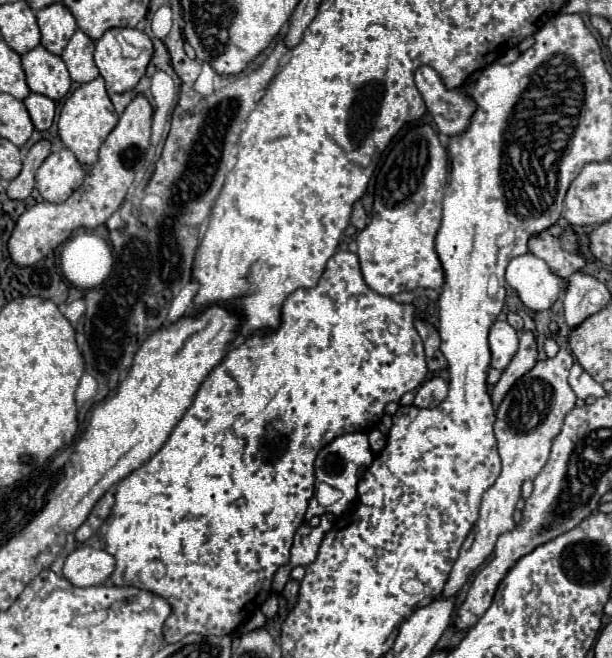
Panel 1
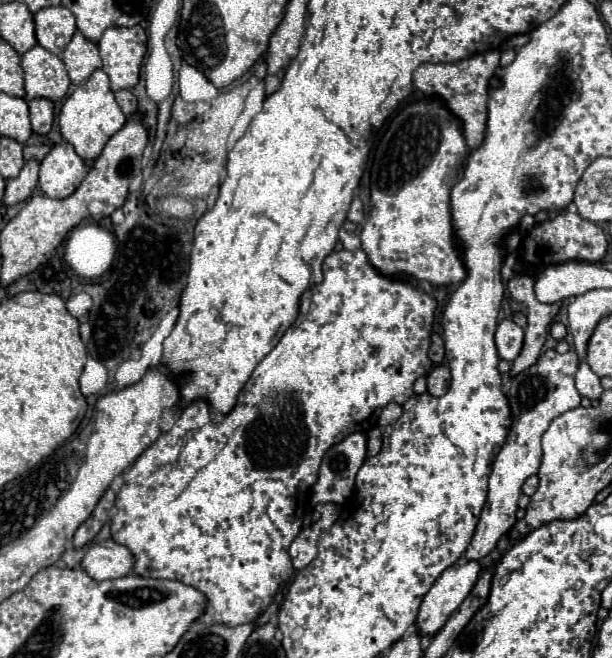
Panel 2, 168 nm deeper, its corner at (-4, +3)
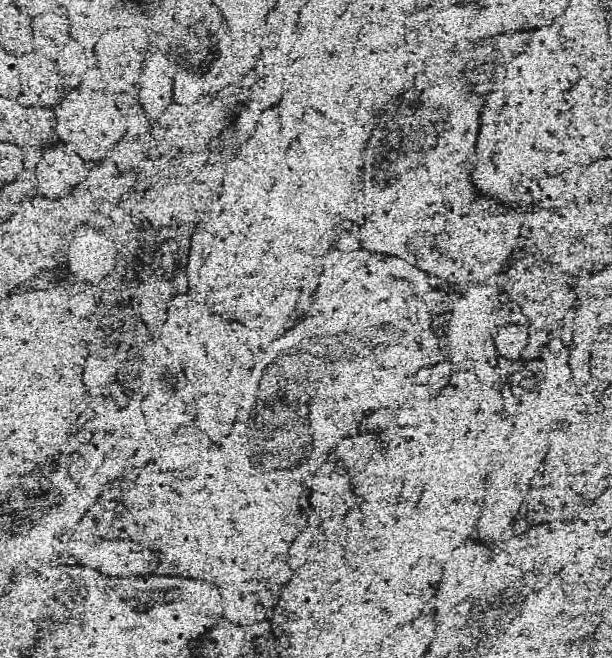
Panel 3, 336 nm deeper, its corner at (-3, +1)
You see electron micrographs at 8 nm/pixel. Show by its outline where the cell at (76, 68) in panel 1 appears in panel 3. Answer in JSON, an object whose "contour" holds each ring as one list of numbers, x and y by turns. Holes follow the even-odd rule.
{"contour":[[68,40,60,58,56,60,60,68,60,82,66,90,78,86,82,72,88,68,96,68,96,56,92,50,82,48,78,42]]}

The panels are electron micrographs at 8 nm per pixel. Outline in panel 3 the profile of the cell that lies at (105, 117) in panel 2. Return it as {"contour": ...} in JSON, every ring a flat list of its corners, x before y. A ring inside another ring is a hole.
{"contour":[[86,70,82,74,80,86,66,92,58,108,54,127,55,134,74,146,82,160,98,160,110,152,122,138,126,138,126,120,114,102,114,92,102,86,100,72]]}

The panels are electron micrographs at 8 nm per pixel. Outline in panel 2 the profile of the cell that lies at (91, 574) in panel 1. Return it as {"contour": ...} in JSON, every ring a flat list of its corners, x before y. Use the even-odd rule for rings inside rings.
{"contour":[[113,540,93,542,87,550,85,558,81,560,81,568,93,578,93,580,113,580,129,574,133,566,131,552,115,544]]}

